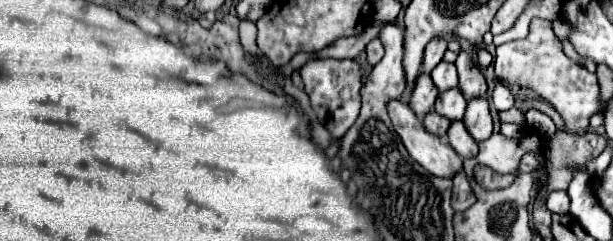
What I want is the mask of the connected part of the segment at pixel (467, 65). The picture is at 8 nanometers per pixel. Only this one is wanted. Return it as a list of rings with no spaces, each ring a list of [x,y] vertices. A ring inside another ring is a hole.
[[[460,51],[458,59],[456,59],[456,67],[458,67],[458,79],[460,79],[458,89],[464,93],[466,101],[486,95],[486,79],[480,73],[478,65],[474,63],[472,53]]]

